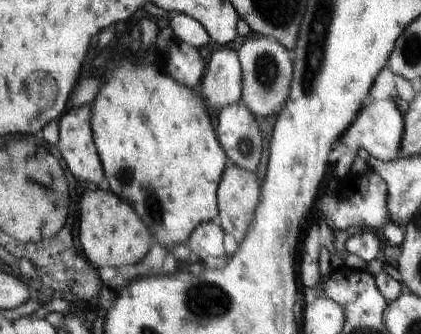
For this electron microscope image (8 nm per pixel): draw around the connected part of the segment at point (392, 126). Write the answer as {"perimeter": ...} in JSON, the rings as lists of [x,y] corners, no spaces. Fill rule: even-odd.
{"perimeter":[[[371,100],[363,105],[357,112],[352,124],[345,130],[338,139],[348,151],[340,157],[334,157],[336,174],[344,178],[350,172],[350,167],[355,159],[358,150],[365,149],[371,157],[388,162],[399,159],[398,153],[404,132],[404,117],[399,112],[393,100]]]}

